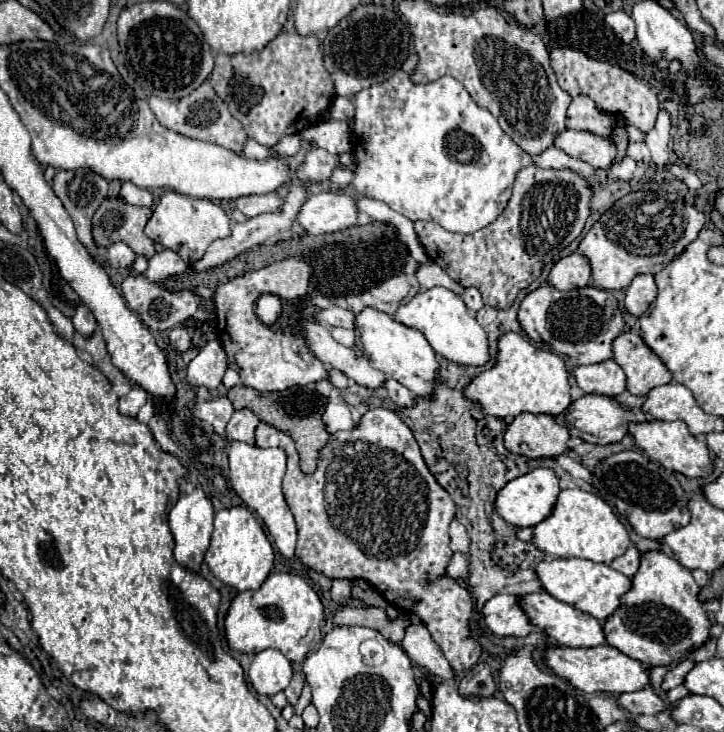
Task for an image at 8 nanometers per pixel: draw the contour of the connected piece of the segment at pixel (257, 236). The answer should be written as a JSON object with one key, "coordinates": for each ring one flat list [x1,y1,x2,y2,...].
{"coordinates":[[295,180,293,184,289,184,287,194,283,196,281,212,267,212,267,214,249,218,249,220,245,220,245,222,241,222,241,224,233,224,231,236,227,236,227,238,223,238,223,240,215,240,215,242,209,246,209,250,207,250,207,270,213,268,213,266,223,264,223,262,227,262,227,260,231,260,231,258,235,258,235,256,239,256,241,252,245,252,245,250,249,250,249,248,253,248,253,246,257,246,257,244,265,244,267,240,271,240,273,236,277,236,277,234,283,232,283,230,289,230,289,228,295,224,297,212,301,210,301,204,303,204,307,198,309,198,309,188,307,188,307,184]]}

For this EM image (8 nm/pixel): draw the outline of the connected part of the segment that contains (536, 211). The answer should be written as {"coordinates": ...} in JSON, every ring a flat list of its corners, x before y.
{"coordinates":[[527,166,517,174,513,186,513,198,509,200,507,208,487,228,463,236,463,234,453,234,439,224,417,220,415,234,421,246,425,248,429,260,433,260,439,268,443,268,453,280,457,280,463,288,469,286,477,288,487,306,493,306,497,310,507,310,513,306,517,294,523,288,531,286,531,282,535,282,541,276,543,266,557,260,561,250,567,248,583,232,585,220,591,214,591,196,593,190,589,188,587,180,573,170,543,170,537,166]]}

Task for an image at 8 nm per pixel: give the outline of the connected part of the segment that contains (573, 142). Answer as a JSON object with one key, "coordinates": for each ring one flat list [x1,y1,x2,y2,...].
{"coordinates":[[565,130,557,136,555,146,569,156,587,162,595,170,607,170,617,156,617,148,609,138,593,136,591,132]]}

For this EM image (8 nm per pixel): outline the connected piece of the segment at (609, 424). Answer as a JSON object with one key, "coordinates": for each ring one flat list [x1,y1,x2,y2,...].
{"coordinates":[[585,394,583,398,575,400,563,416,561,414,555,416,557,422,561,422,561,418,563,418,565,428,571,432,571,436,579,436,579,438,583,438,585,442,591,442,591,444,621,442,623,436,629,434,629,424,631,422,645,422,647,420,645,412,633,412,627,406,619,404,615,398,597,396,597,394]]}

